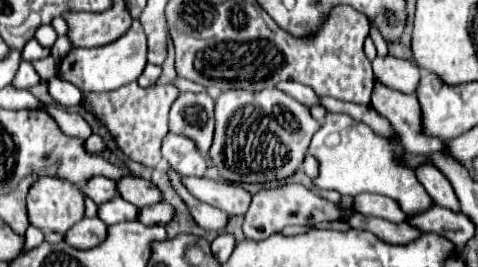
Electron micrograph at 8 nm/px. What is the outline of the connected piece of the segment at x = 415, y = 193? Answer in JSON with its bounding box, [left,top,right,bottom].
[309,111,433,215]

